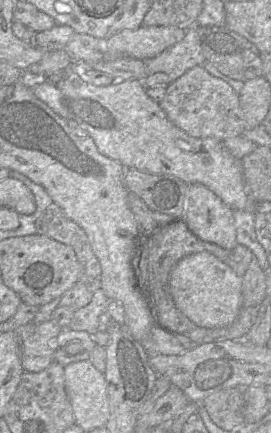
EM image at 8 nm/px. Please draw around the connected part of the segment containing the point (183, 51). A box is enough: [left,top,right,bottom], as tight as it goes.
[145,26,205,82]

